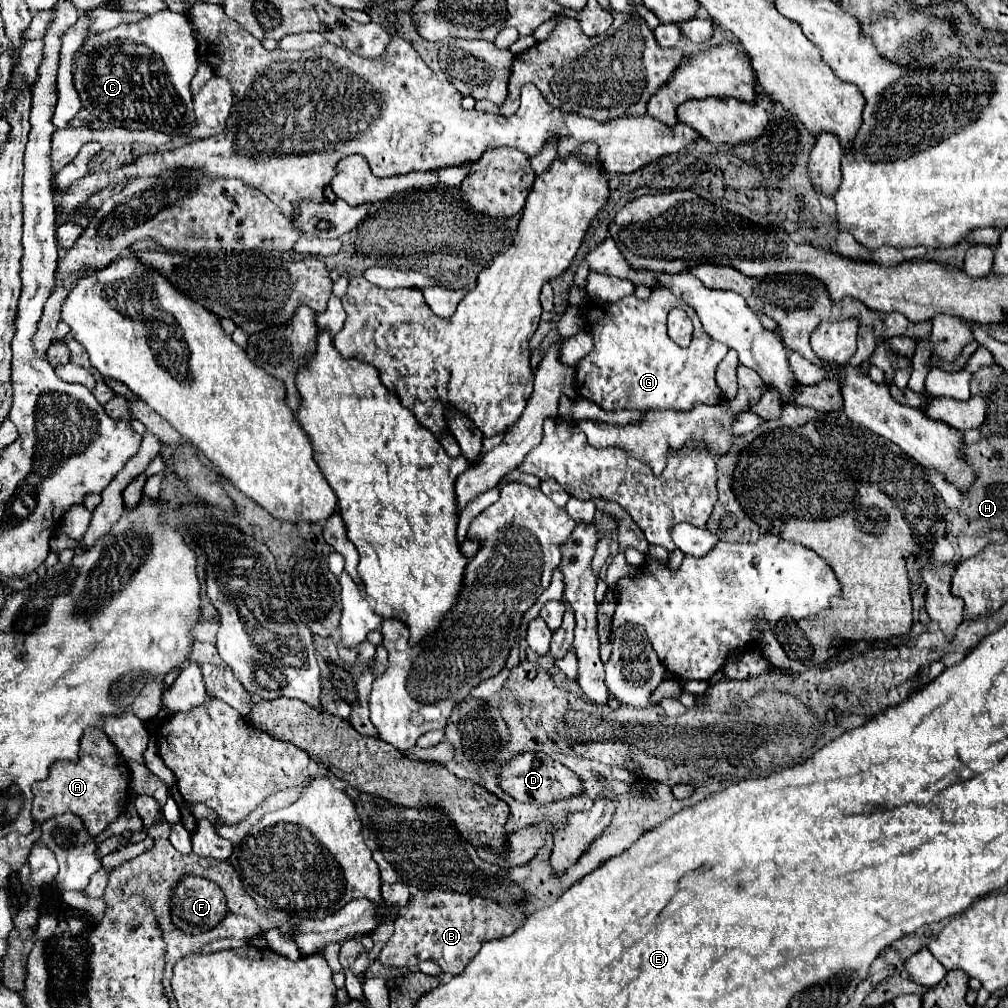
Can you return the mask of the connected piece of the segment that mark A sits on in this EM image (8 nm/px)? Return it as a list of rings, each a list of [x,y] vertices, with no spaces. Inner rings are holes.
[[[90,729],[80,739],[80,761],[56,761],[50,767],[48,779],[34,785],[32,791],[32,819],[36,825],[62,813],[74,813],[84,821],[90,837],[96,837],[118,819],[124,805],[130,801],[130,767],[102,729]]]

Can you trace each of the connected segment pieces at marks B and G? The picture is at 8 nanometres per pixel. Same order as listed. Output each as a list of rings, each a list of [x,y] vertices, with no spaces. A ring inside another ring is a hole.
[[[420,891],[410,897],[394,921],[394,935],[378,959],[386,969],[414,969],[422,961],[436,961],[444,973],[460,975],[484,941],[512,935],[518,927],[518,919],[490,899],[452,891]]]
[[[654,289],[650,299],[640,301],[638,297],[624,297],[616,303],[608,303],[604,301],[592,301],[588,299],[580,308],[583,313],[583,319],[586,319],[586,325],[592,327],[594,333],[594,341],[596,347],[594,351],[584,357],[578,367],[576,367],[576,393],[584,399],[594,401],[596,405],[600,405],[606,411],[618,411],[618,409],[640,409],[640,411],[666,411],[666,409],[674,409],[674,411],[690,411],[694,409],[696,403],[704,403],[704,405],[718,405],[724,399],[724,393],[718,389],[716,379],[714,379],[714,371],[718,367],[718,363],[724,359],[724,355],[728,353],[728,347],[710,339],[700,325],[698,315],[694,313],[694,309],[690,305],[686,305],[684,301],[680,301],[678,297],[674,297],[668,289]],[[670,309],[684,309],[688,313],[688,317],[694,323],[694,337],[690,347],[682,349],[678,347],[666,333],[666,317]]]

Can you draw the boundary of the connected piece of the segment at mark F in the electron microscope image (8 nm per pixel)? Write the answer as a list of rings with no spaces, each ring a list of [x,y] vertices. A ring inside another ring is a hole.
[[[186,875],[170,897],[170,915],[184,933],[204,933],[226,917],[224,893],[204,877]]]

